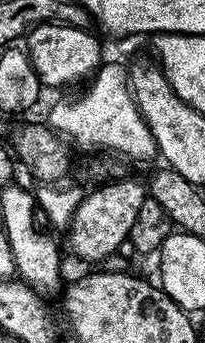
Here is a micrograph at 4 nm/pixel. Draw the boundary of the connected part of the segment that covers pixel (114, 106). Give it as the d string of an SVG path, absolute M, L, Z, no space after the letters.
M103 62L88 86L90 88L79 99L71 103L58 103L51 109L49 126L69 140L77 150L79 147L82 151L94 151L90 153L119 151L130 159L155 158L158 146L154 144L152 133L130 94L127 68L118 63Z

